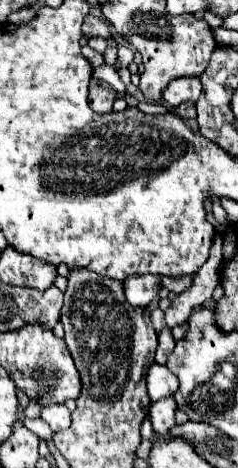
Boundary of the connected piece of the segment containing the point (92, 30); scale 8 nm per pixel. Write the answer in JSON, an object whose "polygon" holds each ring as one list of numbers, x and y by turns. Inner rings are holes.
{"polygon":[[91,16,91,18,85,20,83,34,85,34,87,38,93,38,93,36,101,36,101,38,105,38,105,40,113,38,113,34,111,34,111,30,109,30,109,24,107,24,105,20,101,20,101,18,95,18,95,16]]}

